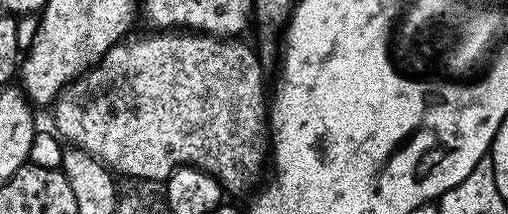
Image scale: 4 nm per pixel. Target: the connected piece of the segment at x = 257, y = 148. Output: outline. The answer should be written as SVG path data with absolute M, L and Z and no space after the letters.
M151 32L144 38L135 38L132 42L120 40L105 52L102 59L90 70L74 78L53 103L55 110L55 126L59 129L58 137L72 147L79 147L101 162L116 175L128 174L131 178L148 178L151 182L162 183L179 166L195 166L212 174L224 191L239 194L243 190L243 182L251 182L263 170L263 161L269 158L269 90L263 87L264 63L259 61L259 55L245 43L231 36L216 36L198 32Z

